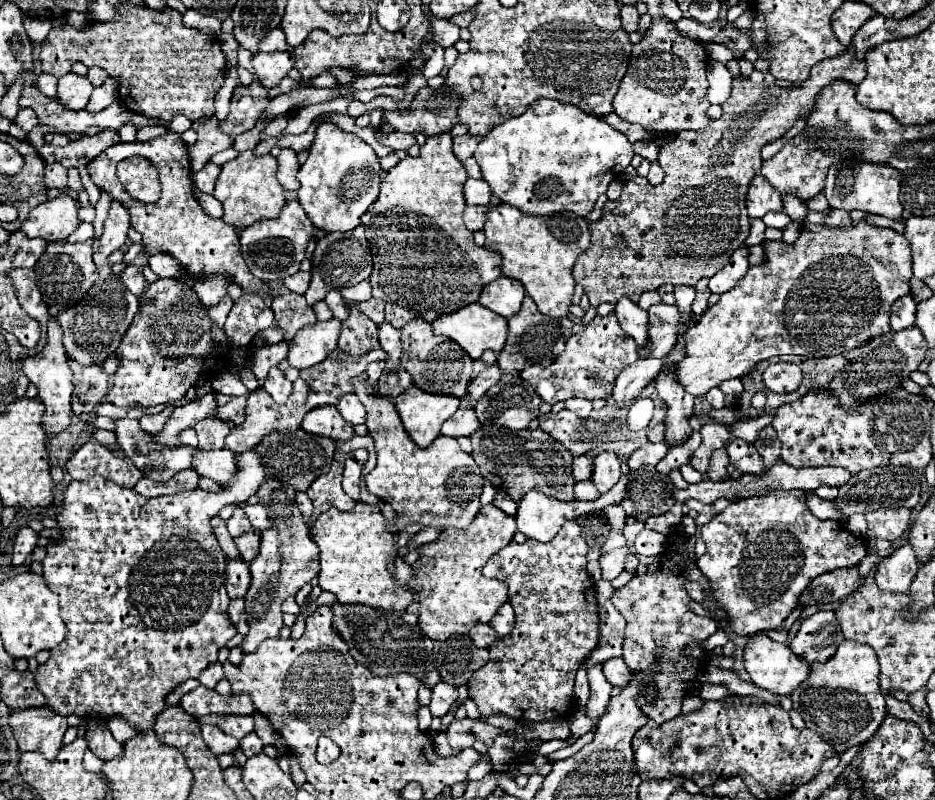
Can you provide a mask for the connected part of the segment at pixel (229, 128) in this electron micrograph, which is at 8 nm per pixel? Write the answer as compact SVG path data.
M252 83L250 87L244 85L236 87L228 113L234 115L234 119L226 119L224 123L220 123L220 131L232 137L250 131L266 107L268 107L268 97L266 97L266 87L262 83Z

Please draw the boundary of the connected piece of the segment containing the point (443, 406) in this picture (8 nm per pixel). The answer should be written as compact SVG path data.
M412 385L394 399L394 407L412 441L418 447L428 447L440 435L442 423L456 413L460 399L424 393Z

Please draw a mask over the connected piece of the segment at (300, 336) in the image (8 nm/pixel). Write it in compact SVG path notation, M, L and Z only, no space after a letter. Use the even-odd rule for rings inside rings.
M330 319L302 327L302 331L298 331L288 343L286 361L300 371L322 363L322 359L326 359L326 355L330 355L330 351L336 347L340 325L340 319Z

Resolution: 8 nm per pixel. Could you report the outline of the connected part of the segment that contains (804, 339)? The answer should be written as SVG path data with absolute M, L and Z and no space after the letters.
M858 223L856 227L848 227L848 229L836 229L836 227L806 227L800 231L800 237L796 239L796 243L786 245L782 241L764 241L764 263L754 265L748 269L748 273L736 283L736 287L728 293L720 295L720 301L712 307L708 307L708 311L684 333L684 357L674 365L674 373L678 377L678 383L684 387L684 391L688 391L694 397L700 397L704 393L708 393L708 389L718 387L722 381L726 379L734 379L734 377L744 377L748 375L750 367L754 367L756 363L770 359L774 355L806 355L806 357L832 357L832 355L840 355L844 351L850 351L854 347L860 347L864 343L868 343L870 339L884 335L886 331L890 331L888 327L888 319L890 319L890 305L908 293L908 281L910 281L910 263L912 263L912 255L910 255L910 243L906 243L906 237L902 233L896 233L892 229L880 229L880 227L872 227L868 223Z

